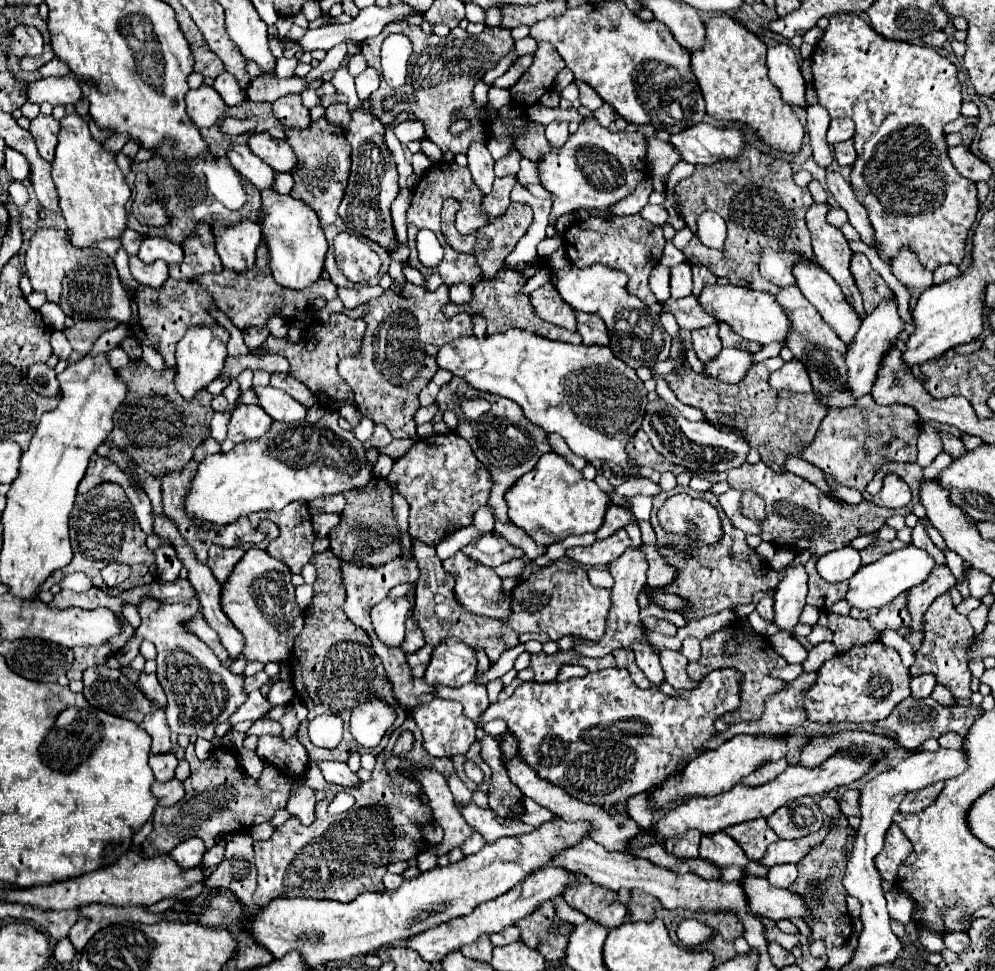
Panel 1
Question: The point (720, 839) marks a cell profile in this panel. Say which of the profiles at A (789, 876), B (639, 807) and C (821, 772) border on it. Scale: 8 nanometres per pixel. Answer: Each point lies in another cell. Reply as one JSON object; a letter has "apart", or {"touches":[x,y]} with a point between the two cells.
{"A":"apart","B":"apart","C":{"touches":[712,833]}}

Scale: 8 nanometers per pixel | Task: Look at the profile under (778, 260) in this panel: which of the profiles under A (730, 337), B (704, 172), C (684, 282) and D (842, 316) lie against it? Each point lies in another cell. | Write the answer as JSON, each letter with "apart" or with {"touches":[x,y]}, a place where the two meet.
{"A":"apart","B":{"touches":[775,250]},"C":"apart","D":{"touches":[792,271]}}

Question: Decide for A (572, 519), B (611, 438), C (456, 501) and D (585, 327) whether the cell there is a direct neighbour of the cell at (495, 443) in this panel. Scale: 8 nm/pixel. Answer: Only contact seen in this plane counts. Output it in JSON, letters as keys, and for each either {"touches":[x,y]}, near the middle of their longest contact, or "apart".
{"A":{"touches":[507,505]},"B":{"touches":[520,407]},"C":{"touches":[479,460]},"D":"apart"}

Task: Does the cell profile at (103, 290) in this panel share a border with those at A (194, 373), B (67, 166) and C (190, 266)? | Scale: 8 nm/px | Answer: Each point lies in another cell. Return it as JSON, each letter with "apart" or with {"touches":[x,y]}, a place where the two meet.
{"A":"apart","B":{"touches":[75,245]},"C":"apart"}

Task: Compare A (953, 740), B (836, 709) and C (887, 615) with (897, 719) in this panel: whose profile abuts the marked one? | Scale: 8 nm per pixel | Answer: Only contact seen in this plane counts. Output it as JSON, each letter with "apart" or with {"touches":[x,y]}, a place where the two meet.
{"A":{"touches":[950,731]},"B":{"touches":[893,710]},"C":"apart"}

